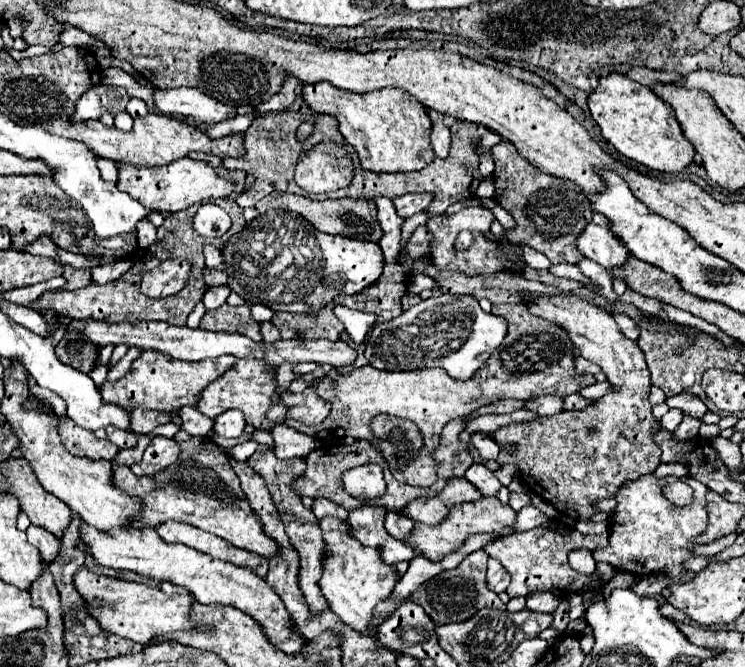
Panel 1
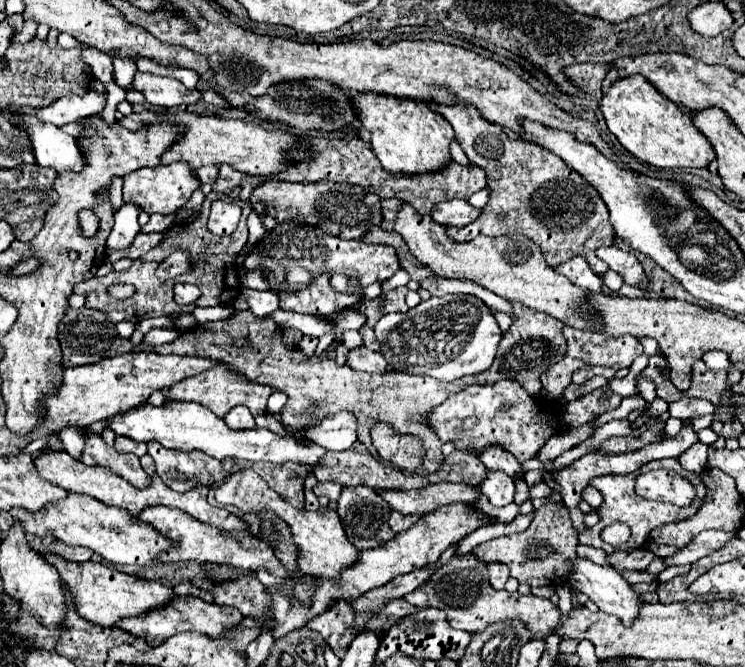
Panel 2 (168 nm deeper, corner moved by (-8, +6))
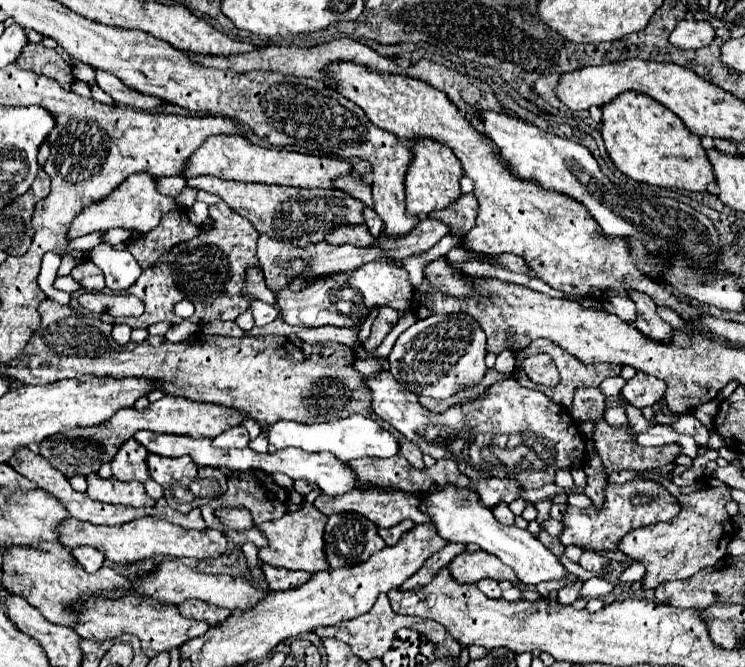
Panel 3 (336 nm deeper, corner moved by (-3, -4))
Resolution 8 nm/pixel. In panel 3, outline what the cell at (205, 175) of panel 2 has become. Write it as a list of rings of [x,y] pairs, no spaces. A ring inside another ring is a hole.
[[[186,187],[182,191],[181,195],[176,198],[178,205],[184,209],[191,208],[196,201],[196,196],[198,192],[199,190],[196,188]]]

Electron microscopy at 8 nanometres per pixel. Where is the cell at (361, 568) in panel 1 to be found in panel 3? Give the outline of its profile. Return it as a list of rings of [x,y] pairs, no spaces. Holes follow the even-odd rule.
[[[307,499],[301,511],[285,513],[277,521],[261,523],[259,529],[267,535],[269,547],[259,549],[259,559],[269,563],[271,567],[283,567],[289,571],[323,571],[323,569],[329,569],[327,553],[325,553],[325,539],[323,539],[325,521],[327,521],[327,517],[313,507],[311,499]]]

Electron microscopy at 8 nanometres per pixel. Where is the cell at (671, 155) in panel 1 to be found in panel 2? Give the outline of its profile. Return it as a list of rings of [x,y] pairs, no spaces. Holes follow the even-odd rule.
[[[626,77],[626,79],[618,79],[616,83],[612,83],[608,93],[602,97],[600,109],[606,119],[608,129],[616,135],[620,145],[626,151],[630,151],[634,157],[638,157],[640,161],[644,161],[652,167],[658,167],[658,169],[700,169],[700,167],[708,167],[708,163],[716,157],[714,147],[696,129],[692,117],[688,117],[688,113],[684,113],[678,105],[672,105],[672,101],[668,101],[666,97],[660,97],[660,93],[656,93],[656,89],[652,89],[652,85],[648,81],[644,81],[644,77]]]

